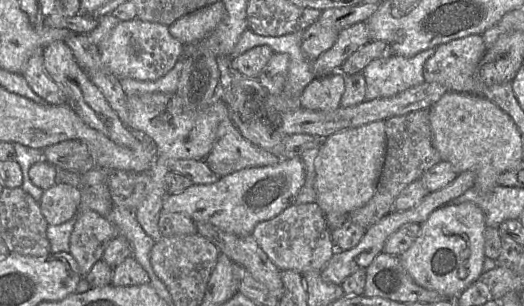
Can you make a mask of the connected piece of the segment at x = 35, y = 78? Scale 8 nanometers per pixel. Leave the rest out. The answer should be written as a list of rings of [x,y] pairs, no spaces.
[[[37,49],[24,66],[23,76],[32,90],[48,104],[66,104],[66,97],[57,83],[49,76],[43,64],[42,49]]]

